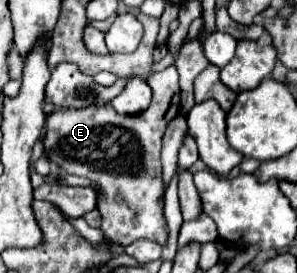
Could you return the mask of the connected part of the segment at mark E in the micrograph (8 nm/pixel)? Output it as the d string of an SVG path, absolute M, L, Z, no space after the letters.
M175 65L149 77L153 101L137 115L117 115L111 103L85 109L55 109L47 115L43 153L61 171L85 177L99 189L97 209L101 211L101 233L105 241L127 247L145 237L167 245L167 221L163 215L165 183L161 179L161 139L167 123L180 112L179 73Z

